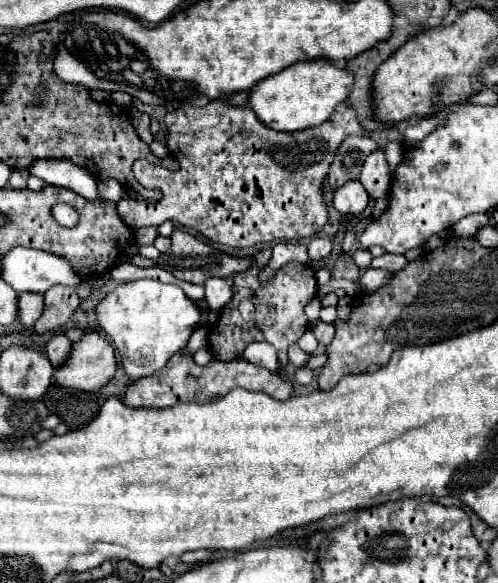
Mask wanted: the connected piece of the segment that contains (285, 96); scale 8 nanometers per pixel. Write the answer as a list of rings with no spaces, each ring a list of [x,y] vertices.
[[[304,61],[290,65],[272,77],[266,77],[250,91],[250,107],[258,119],[278,131],[302,131],[324,123],[334,109],[344,103],[354,87],[354,73],[336,67],[330,61]]]

